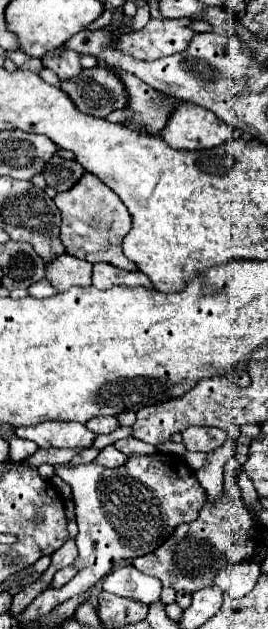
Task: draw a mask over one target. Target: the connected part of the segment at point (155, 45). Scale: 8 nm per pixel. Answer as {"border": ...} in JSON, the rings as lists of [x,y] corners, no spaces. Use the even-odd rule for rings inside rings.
{"border":[[[149,19],[149,23],[141,31],[121,37],[117,43],[121,51],[127,51],[137,59],[157,59],[163,55],[173,55],[177,51],[183,51],[189,39],[193,37],[193,31],[187,25],[189,25],[189,19]]]}

